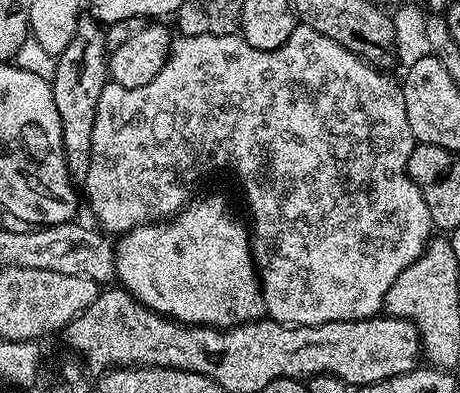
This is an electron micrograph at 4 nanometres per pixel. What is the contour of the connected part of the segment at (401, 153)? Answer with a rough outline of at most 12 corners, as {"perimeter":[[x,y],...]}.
{"perimeter":[[297,24],[98,99],[105,234],[229,169],[267,316],[375,317],[434,233],[401,82]]}

